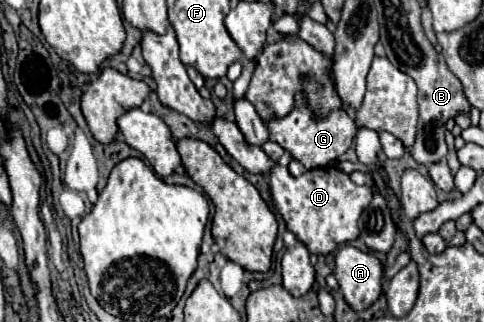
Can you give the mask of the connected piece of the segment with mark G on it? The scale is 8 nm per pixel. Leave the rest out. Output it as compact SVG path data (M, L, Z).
M304 91L296 93L294 109L286 117L272 117L266 123L270 131L270 141L278 143L284 147L294 159L298 159L306 169L316 169L316 167L326 167L330 161L338 159L348 151L352 145L352 139L356 135L356 125L354 121L346 115L344 109L334 109L326 117L318 117L314 109L308 103L308 97Z

